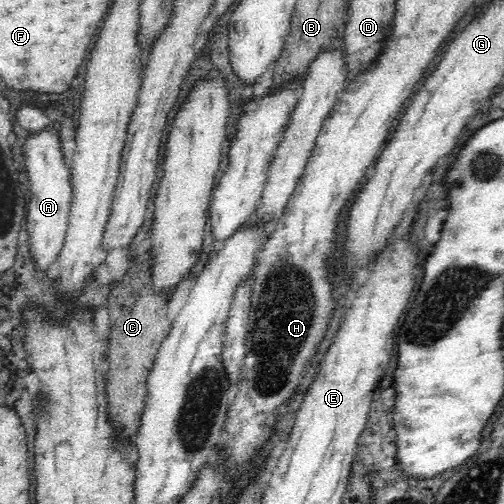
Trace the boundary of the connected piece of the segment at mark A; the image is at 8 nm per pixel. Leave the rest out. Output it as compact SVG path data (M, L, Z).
M57 127L40 134L29 134L23 144L23 156L29 176L28 211L25 216L30 242L30 258L36 270L46 272L54 269L63 248L68 228L69 208L73 199L70 170L59 149L60 134Z

